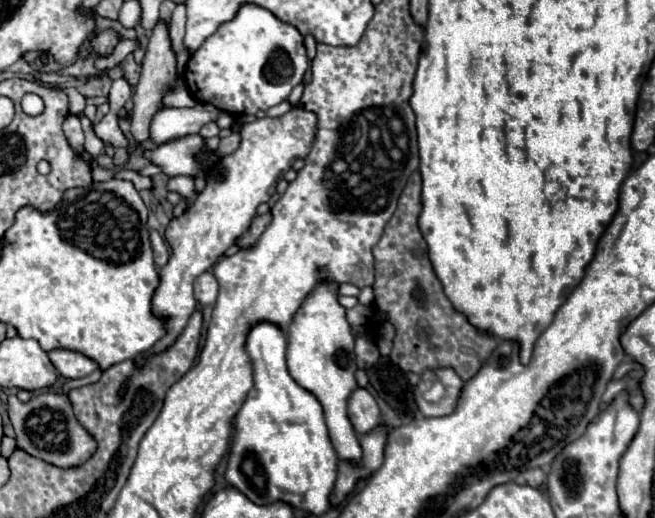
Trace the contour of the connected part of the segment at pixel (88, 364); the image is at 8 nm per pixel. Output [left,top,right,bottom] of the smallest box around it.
[48,349,97,379]

